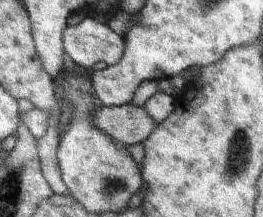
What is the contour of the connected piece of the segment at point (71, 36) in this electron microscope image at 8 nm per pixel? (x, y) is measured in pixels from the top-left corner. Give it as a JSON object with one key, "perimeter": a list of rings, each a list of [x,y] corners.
{"perimeter":[[[85,16],[77,25],[63,30],[63,48],[76,65],[92,72],[96,62],[116,64],[123,55],[125,42],[111,24]]]}

